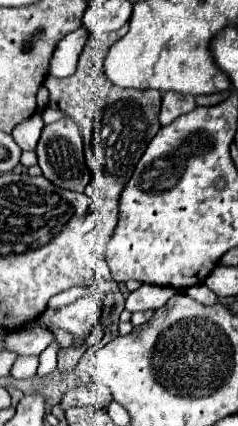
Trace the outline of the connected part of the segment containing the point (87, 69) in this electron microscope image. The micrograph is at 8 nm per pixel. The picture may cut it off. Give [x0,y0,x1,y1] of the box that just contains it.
[44,26,162,257]

